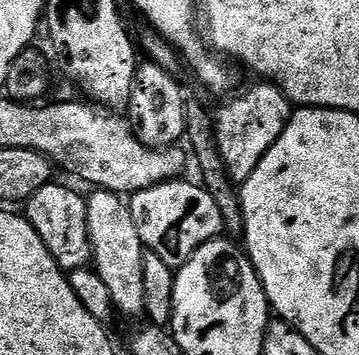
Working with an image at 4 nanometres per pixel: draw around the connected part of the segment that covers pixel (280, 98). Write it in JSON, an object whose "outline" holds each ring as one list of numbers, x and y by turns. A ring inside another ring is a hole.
{"outline":[[260,81,249,91,241,90,214,111,214,138,222,165,233,184,239,185,258,167,258,161,266,157,270,145,282,137,282,129,290,121,293,104,279,87],[241,94,241,95,240,95],[229,102,229,103,228,103]]}

